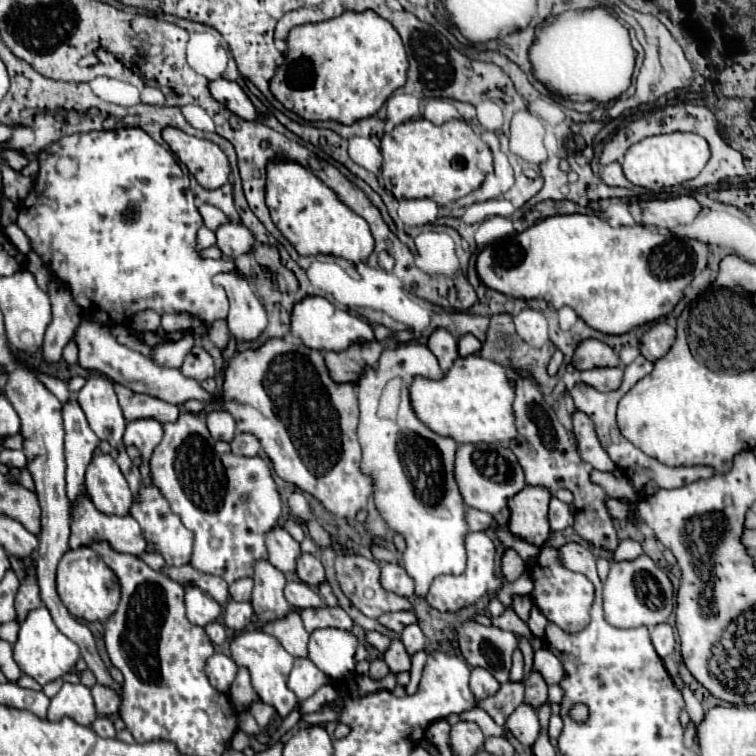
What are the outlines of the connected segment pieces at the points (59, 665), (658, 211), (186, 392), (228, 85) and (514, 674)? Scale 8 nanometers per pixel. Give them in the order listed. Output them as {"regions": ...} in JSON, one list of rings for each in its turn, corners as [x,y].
{"regions":[[[[46,606],[32,610],[28,614],[28,618],[20,624],[18,642],[14,644],[14,660],[18,662],[20,670],[24,674],[32,676],[38,684],[48,684],[52,680],[62,678],[64,674],[68,674],[74,668],[78,658],[80,658],[78,646],[56,628]]],[[[692,196],[640,202],[642,222],[656,228],[674,228],[674,222],[692,222],[702,206]]],[[[84,320],[76,330],[76,344],[80,350],[78,364],[86,370],[102,372],[112,384],[122,384],[138,394],[148,394],[152,398],[158,398],[158,400],[164,400],[170,404],[178,404],[178,406],[190,398],[196,398],[200,402],[206,402],[210,398],[210,394],[206,390],[202,390],[202,386],[196,380],[186,378],[180,370],[162,368],[154,360],[142,356],[140,352],[134,352],[134,350],[122,346],[104,324]]],[[[226,78],[210,80],[208,90],[214,100],[222,102],[236,116],[240,116],[244,120],[256,120],[256,110],[252,106],[250,98],[244,94],[244,90],[236,82],[230,82]]],[[[516,650],[510,670],[510,682],[522,682],[522,680],[524,680],[524,662],[522,662],[522,652]]]]}

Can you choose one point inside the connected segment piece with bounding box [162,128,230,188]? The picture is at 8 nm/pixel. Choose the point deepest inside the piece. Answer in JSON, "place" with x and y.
{"place":[207,163]}

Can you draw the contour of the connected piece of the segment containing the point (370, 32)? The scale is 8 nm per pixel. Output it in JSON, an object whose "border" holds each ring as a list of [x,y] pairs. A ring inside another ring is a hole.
{"border":[[[372,10],[344,12],[338,18],[316,24],[302,24],[290,30],[288,54],[284,64],[276,70],[270,82],[270,90],[274,98],[284,104],[286,110],[302,116],[304,120],[336,120],[342,124],[352,124],[356,120],[374,116],[384,106],[388,96],[404,86],[406,72],[408,56],[402,38],[388,20],[380,18]]]}

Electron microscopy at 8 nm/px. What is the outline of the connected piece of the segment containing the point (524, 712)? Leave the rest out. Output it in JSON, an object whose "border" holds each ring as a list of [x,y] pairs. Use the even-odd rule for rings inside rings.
{"border":[[[520,704],[508,718],[506,728],[510,730],[510,734],[526,748],[530,748],[540,732],[540,722],[538,722],[538,714],[530,704]]]}

